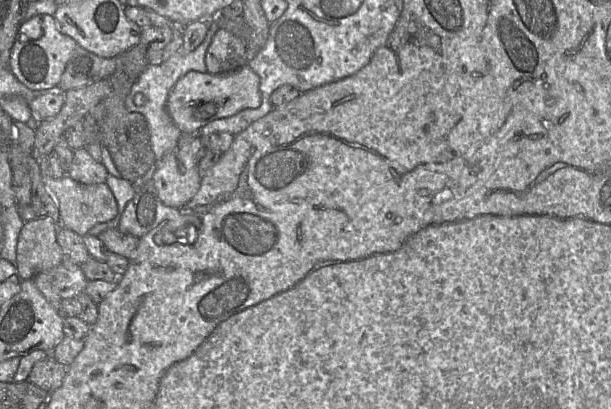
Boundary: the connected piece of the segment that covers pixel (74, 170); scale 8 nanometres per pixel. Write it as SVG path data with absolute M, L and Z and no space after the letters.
M83 147L74 151L67 175L78 183L92 185L106 183L108 172L102 162L95 161Z

